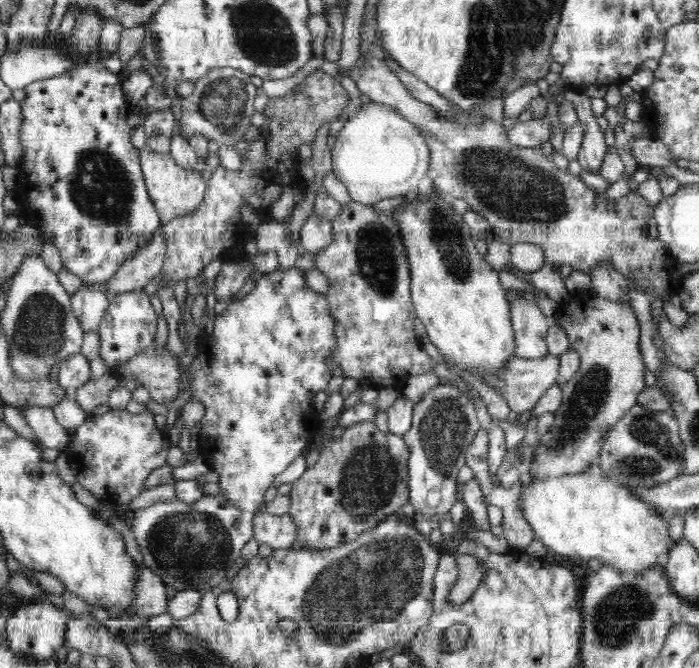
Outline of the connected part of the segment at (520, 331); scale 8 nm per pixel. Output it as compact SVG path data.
M519 292L518 296L509 302L509 308L516 342L516 357L538 360L548 356L545 339L551 320L542 313L535 301L526 299Z

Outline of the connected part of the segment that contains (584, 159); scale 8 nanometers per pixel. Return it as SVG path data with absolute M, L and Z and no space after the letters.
M567 87L564 95L576 107L577 120L583 126L583 141L577 160L584 170L599 174L600 165L610 147L606 145L604 133L598 126L594 112L590 107L590 97L569 87Z

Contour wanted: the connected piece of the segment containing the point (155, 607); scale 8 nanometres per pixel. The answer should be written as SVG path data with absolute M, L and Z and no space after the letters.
M136 565L138 580L136 581L136 600L130 606L128 614L148 616L149 618L167 612L168 585L149 567Z

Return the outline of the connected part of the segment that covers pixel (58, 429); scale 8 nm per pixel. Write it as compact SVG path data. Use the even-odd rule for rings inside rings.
M29 406L18 407L27 423L31 426L41 444L54 450L64 450L71 442L69 432L56 420L53 408Z

